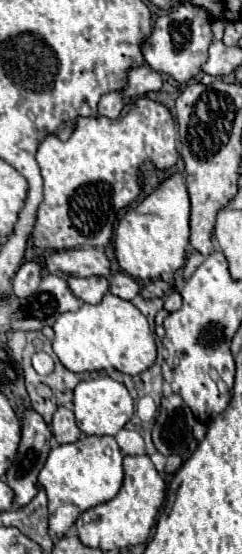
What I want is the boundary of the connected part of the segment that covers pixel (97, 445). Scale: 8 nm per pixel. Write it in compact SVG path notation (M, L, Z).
M82 436L74 444L52 448L38 476L48 494L48 530L52 538L64 538L84 510L108 502L118 494L124 478L122 460L124 454L112 436Z

